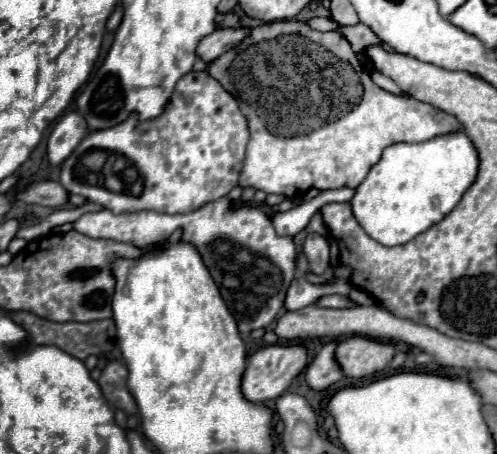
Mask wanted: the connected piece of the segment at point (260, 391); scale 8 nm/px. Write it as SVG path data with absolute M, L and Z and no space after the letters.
M268 345L250 355L246 371L242 375L242 395L250 403L278 399L288 389L292 379L306 367L306 363L308 363L308 353L300 345Z

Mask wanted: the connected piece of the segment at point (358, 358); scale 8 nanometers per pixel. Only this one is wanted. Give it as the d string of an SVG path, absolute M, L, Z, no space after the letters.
M360 335L340 341L334 351L334 359L338 361L340 369L346 377L352 379L368 377L382 371L394 355L396 349L392 343L380 343Z

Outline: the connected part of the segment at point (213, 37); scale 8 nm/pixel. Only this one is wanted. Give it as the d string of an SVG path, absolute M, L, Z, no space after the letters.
M220 29L220 31L214 31L210 35L206 35L198 47L196 47L196 55L200 59L204 59L206 63L214 61L218 55L222 55L224 51L236 47L246 35L248 35L250 29Z

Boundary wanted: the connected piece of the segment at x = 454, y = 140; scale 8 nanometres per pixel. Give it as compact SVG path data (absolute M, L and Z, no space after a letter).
M464 129L438 135L424 143L396 143L384 149L382 159L356 187L350 205L362 229L386 247L404 245L440 223L462 199L478 175L478 151Z

